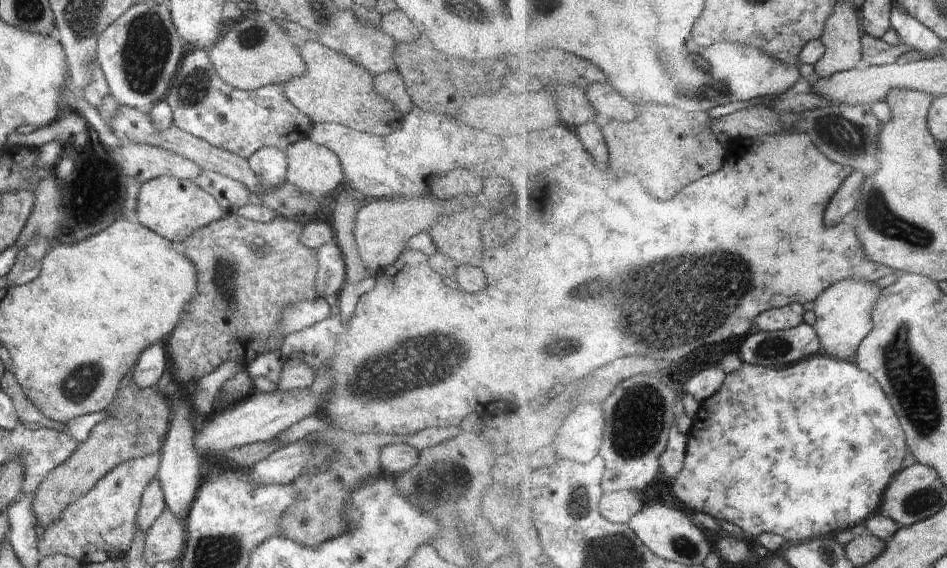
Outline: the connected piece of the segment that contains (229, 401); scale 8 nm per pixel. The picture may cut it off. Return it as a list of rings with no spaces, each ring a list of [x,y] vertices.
[[[245,368],[222,384],[222,388],[218,390],[213,403],[213,414],[232,406],[238,400],[248,398],[254,392],[252,377]]]

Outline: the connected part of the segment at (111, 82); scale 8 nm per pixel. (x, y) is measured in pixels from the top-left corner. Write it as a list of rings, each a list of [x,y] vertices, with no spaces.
[[[156,2],[134,3],[97,41],[97,61],[109,87],[109,94],[120,105],[150,115],[151,109],[167,95],[171,79],[181,64],[184,42],[178,37],[167,4]]]

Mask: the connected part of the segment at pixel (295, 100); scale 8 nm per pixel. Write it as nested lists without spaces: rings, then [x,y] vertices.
[[[307,41],[297,46],[301,58],[305,61],[307,74],[304,77],[293,79],[288,83],[282,83],[285,96],[288,101],[298,108],[312,123],[337,123],[344,127],[371,133],[377,136],[387,136],[398,131],[405,122],[405,115],[395,109],[395,107],[382,97],[374,85],[374,78],[361,65],[355,64],[348,56],[335,52],[321,43]]]

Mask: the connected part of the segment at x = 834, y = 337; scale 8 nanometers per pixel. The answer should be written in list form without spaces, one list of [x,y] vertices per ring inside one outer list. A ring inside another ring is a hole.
[[[848,277],[834,283],[819,296],[813,309],[817,316],[814,327],[821,337],[825,354],[839,360],[856,359],[862,344],[875,328],[874,308],[878,304],[883,290],[884,288],[880,288],[880,285],[875,281]]]

